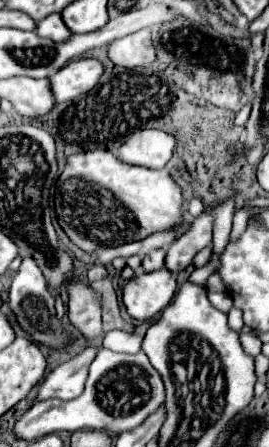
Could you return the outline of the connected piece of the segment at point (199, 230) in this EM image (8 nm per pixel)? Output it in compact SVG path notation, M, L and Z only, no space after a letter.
M209 208L199 218L195 218L191 228L183 236L179 236L171 244L171 248L165 256L165 266L173 274L179 274L181 270L185 270L193 262L193 256L211 244L213 222L215 222L215 216L213 216L213 210Z

